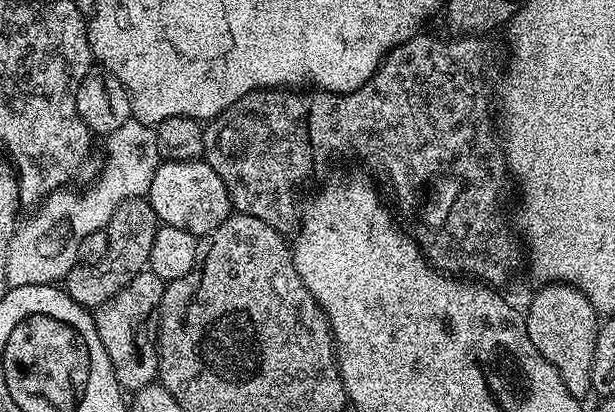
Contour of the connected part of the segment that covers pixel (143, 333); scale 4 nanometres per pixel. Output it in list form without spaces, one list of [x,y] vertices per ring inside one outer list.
[[[145,272],[134,276],[134,280],[126,284],[126,288],[122,288],[114,296],[110,296],[110,300],[95,307],[98,340],[102,340],[102,348],[106,348],[106,356],[110,356],[114,376],[121,390],[125,392],[141,390],[157,381],[160,361],[156,347],[156,332],[165,285],[156,274]]]

